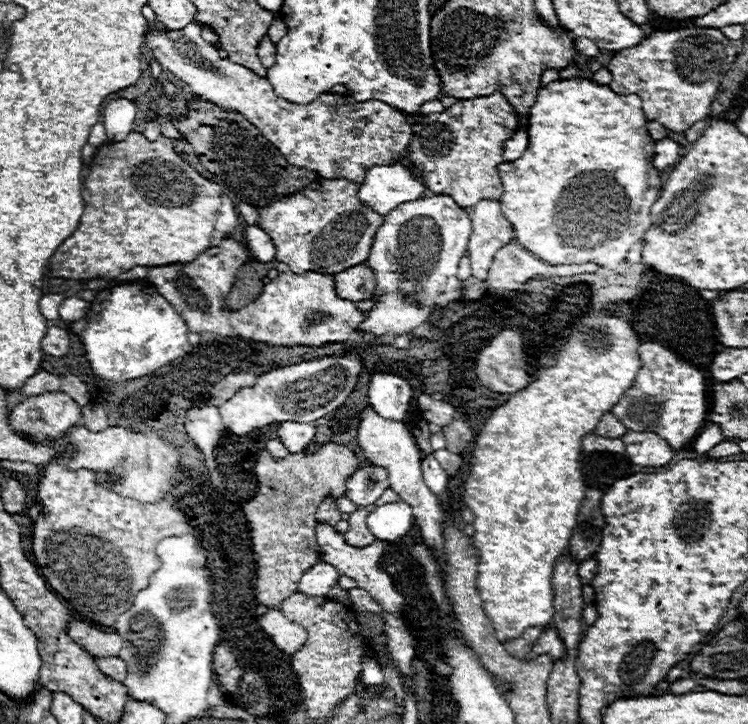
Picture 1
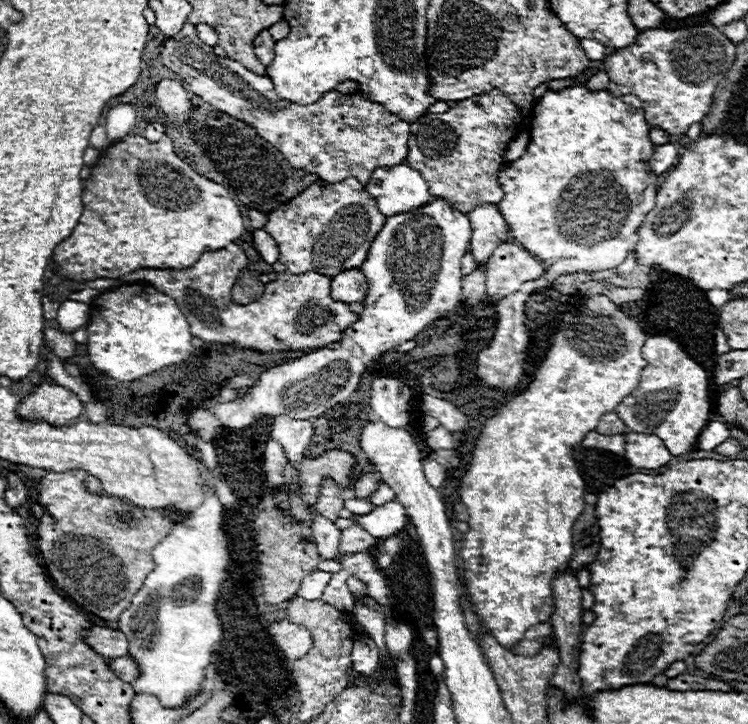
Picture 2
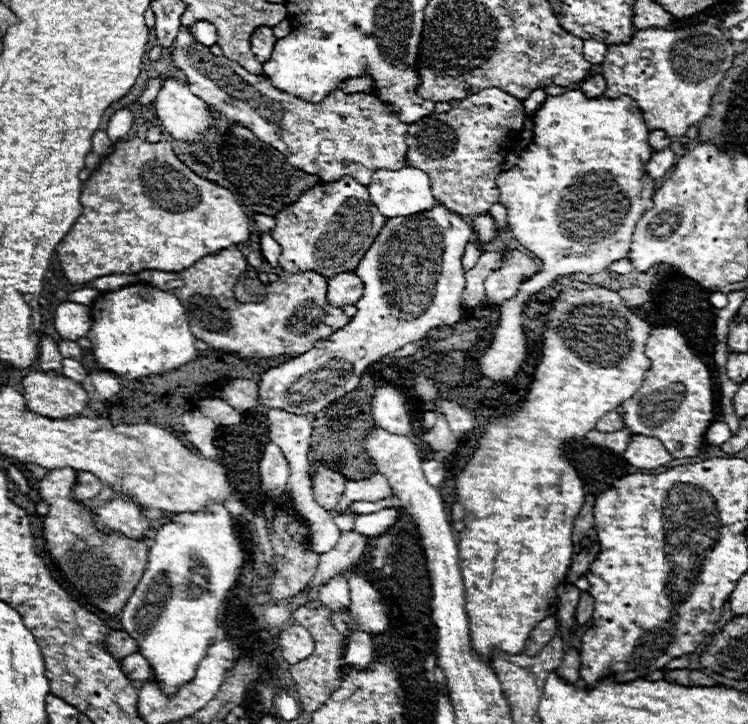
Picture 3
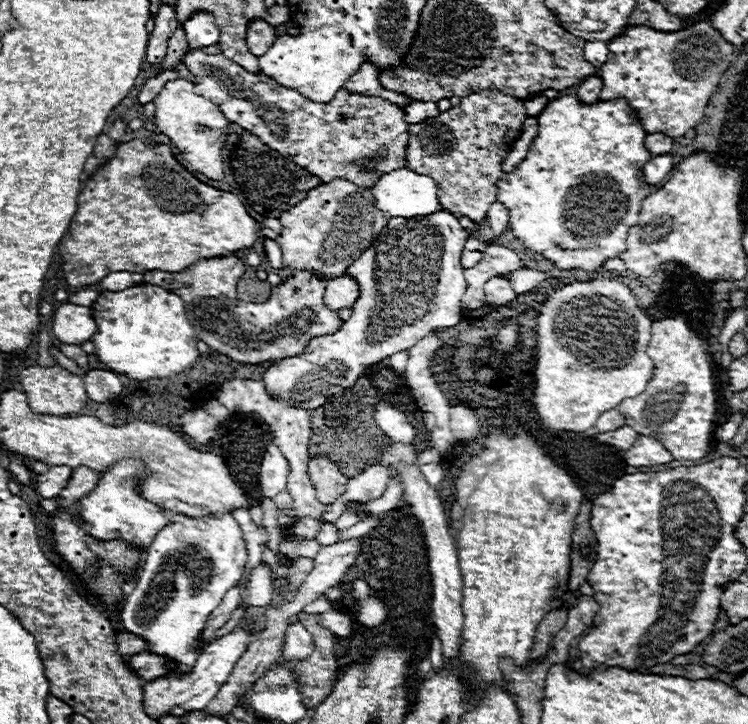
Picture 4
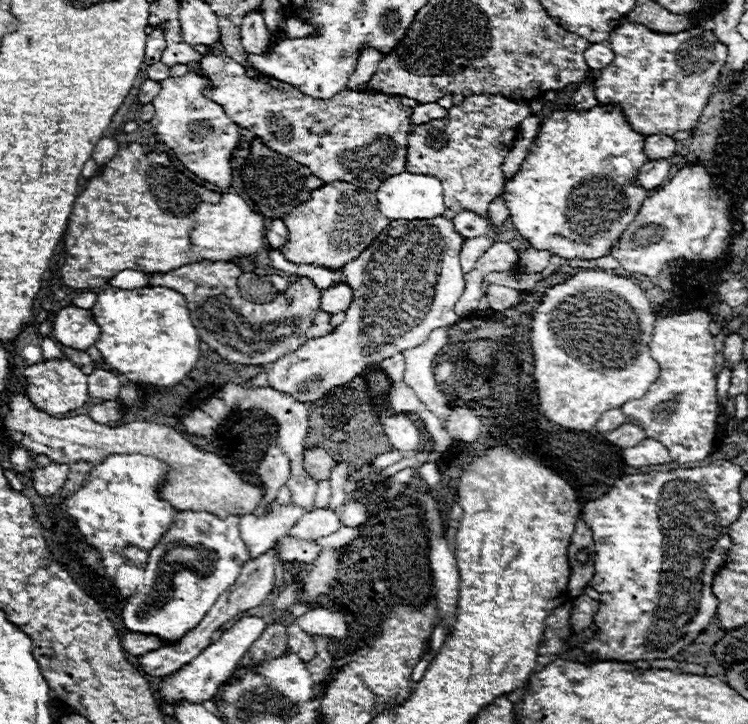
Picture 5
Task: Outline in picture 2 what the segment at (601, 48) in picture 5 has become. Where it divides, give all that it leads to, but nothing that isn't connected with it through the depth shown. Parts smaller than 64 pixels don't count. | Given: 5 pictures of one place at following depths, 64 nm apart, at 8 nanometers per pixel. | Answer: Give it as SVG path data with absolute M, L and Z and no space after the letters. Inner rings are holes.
M582 38L580 40L580 46L584 50L584 54L590 58L590 60L602 60L604 58L604 46L598 42L598 40L592 40L592 38Z

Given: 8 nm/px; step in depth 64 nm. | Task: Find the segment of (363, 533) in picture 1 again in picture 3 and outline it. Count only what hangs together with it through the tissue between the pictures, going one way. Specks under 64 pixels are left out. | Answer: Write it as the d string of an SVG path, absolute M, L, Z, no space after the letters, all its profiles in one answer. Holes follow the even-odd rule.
M354 530L350 532L342 532L338 544L334 550L326 552L320 556L320 574L314 582L310 584L326 584L332 576L342 574L342 570L346 570L350 564L354 564L366 550L368 544L368 536L358 534Z

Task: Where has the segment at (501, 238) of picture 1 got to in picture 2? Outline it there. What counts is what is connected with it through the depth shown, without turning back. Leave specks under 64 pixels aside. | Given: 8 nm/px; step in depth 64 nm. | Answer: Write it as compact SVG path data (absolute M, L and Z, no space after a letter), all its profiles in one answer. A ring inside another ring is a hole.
M482 204L476 206L468 214L472 222L472 238L470 238L470 252L474 256L476 266L490 260L492 252L508 242L508 224L502 218L496 204Z

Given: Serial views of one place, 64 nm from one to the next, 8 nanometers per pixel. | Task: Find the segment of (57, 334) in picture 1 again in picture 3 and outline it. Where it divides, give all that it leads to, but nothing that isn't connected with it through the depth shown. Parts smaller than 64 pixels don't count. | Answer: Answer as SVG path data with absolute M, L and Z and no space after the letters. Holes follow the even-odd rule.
M58 340L58 350L64 358L74 358L74 360L80 360L82 358L82 350L76 342L70 342L70 340Z

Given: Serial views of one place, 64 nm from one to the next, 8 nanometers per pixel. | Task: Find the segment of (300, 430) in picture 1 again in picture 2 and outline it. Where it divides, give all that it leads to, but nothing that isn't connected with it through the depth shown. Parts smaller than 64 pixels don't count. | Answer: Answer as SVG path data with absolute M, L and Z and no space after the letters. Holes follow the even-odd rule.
M274 418L270 436L286 450L290 462L300 462L310 444L310 438L314 436L314 426L312 420Z

